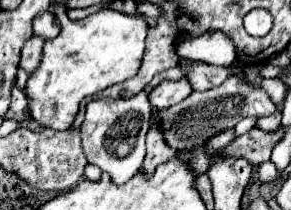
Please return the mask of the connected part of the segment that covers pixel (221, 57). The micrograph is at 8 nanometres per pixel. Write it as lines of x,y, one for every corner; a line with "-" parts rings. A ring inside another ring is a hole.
209,30
179,42
177,54
189,60
203,60
217,66
229,66
235,62
235,44
229,34
221,30

